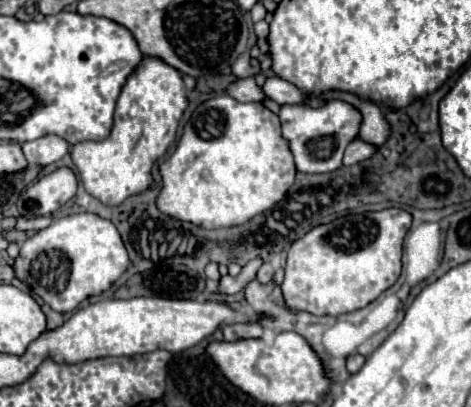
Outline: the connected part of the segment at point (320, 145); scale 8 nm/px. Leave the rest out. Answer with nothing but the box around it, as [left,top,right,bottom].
[278,101,362,173]

